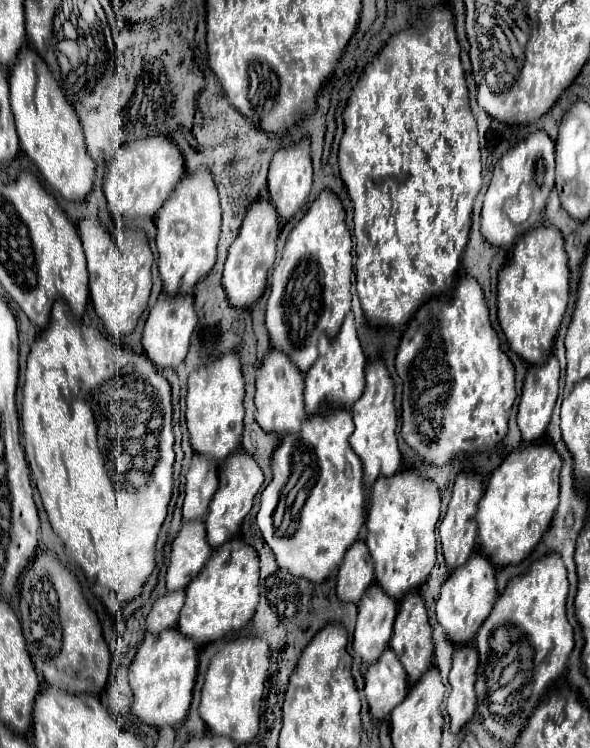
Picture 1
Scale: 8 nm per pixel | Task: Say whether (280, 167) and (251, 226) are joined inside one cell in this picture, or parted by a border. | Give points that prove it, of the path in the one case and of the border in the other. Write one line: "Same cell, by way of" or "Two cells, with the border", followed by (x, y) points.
Two cells, with the border (267, 197), (274, 204), (274, 207), (276, 208), (276, 211), (278, 212), (279, 218), (282, 220), (282, 223)

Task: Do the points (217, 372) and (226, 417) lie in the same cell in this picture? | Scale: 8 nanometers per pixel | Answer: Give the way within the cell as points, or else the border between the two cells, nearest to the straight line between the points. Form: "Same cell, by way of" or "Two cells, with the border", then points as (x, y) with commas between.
Same cell, by way of (219, 400)

